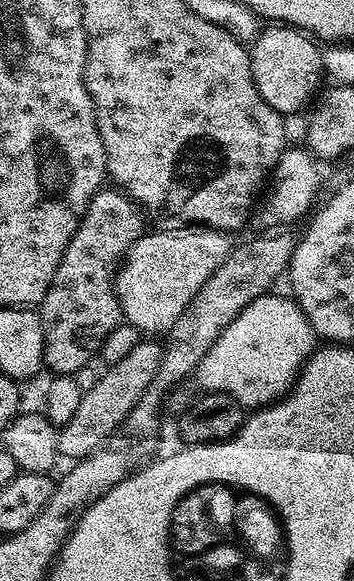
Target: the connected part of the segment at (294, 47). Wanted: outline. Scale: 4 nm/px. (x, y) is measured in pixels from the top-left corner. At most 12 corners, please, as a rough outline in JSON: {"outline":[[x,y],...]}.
{"outline":[[271,24],[250,45],[252,80],[283,116],[323,79],[322,49]]}

